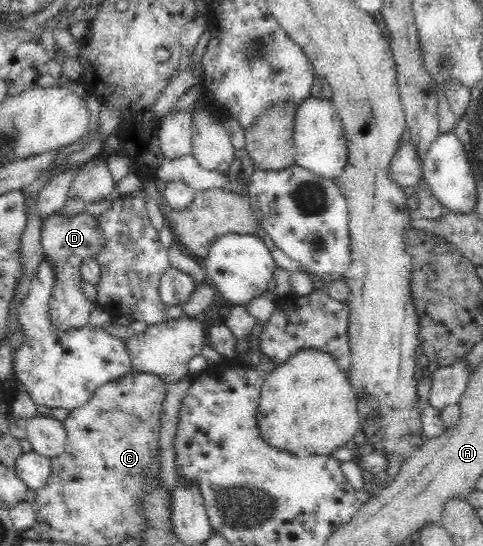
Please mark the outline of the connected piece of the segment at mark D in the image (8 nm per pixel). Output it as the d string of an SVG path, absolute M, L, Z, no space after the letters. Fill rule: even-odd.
M86 211L69 218L54 214L44 219L41 225L41 240L43 258L54 264L56 268L56 283L52 289L49 301L49 318L52 327L56 329L80 329L89 325L89 317L94 304L81 292L82 282L80 264L83 259L96 257L97 251L103 246L103 233L97 226L97 219Z

